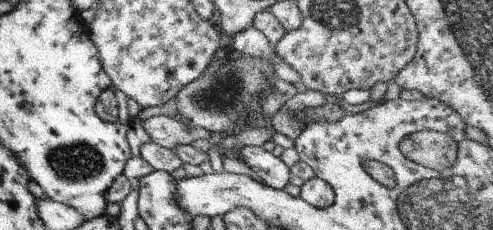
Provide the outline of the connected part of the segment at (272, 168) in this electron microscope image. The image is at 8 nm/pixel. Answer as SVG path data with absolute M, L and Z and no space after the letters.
M249 145L238 149L241 161L263 181L263 184L282 190L288 183L291 174L279 157L273 156L262 146Z

